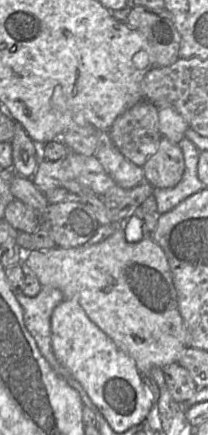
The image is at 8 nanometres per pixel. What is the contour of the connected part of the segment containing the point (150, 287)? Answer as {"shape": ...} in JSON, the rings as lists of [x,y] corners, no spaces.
{"shape":[[[129,211],[115,225],[114,233],[104,241],[71,249],[55,247],[50,250],[20,248],[20,260],[26,272],[33,273],[41,286],[51,286],[62,292],[63,299],[77,299],[87,317],[100,328],[123,352],[133,359],[140,374],[149,374],[152,367],[164,367],[177,362],[186,346],[186,328],[178,310],[177,294],[167,257],[148,233],[143,239],[129,243],[125,229],[131,220]]]}

